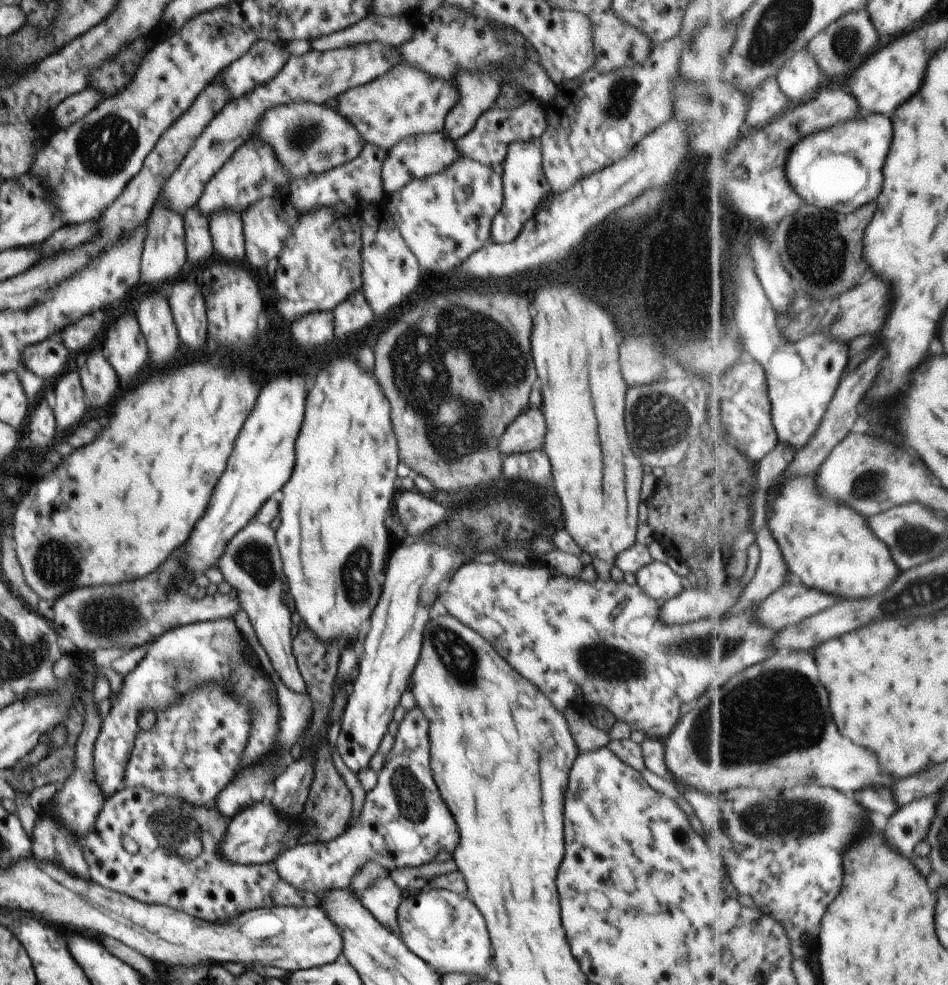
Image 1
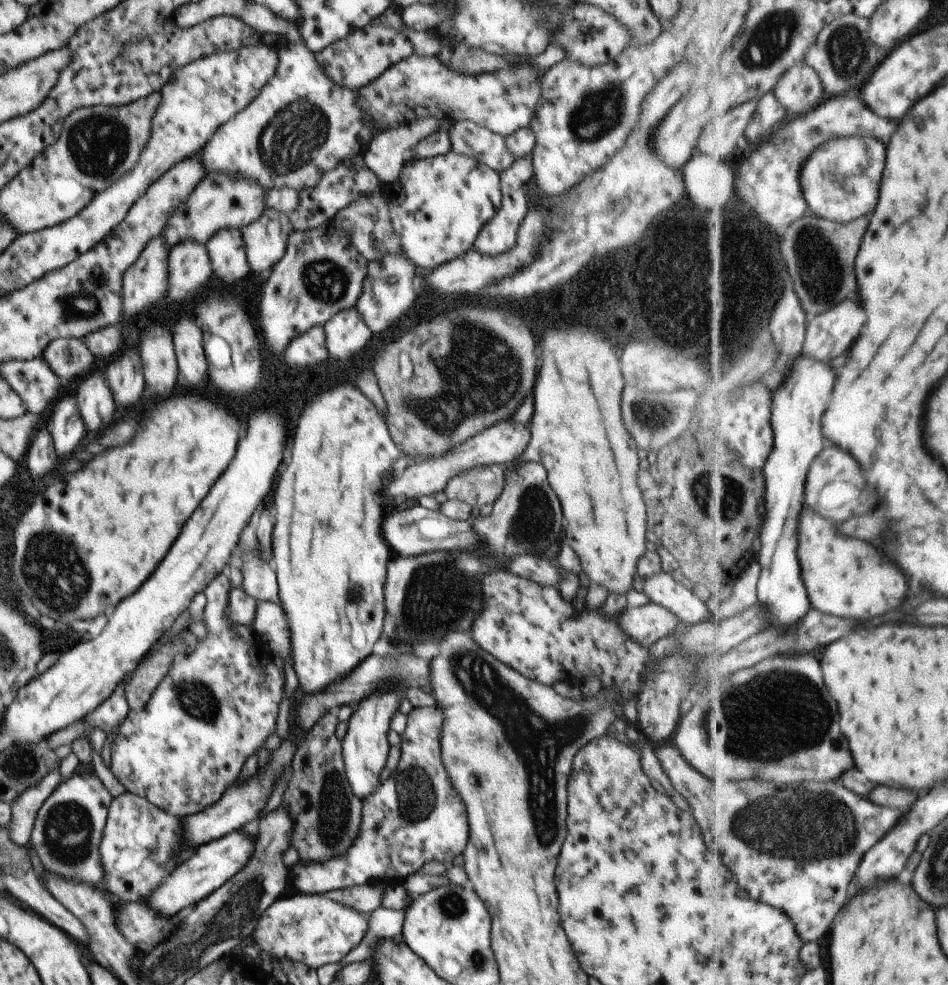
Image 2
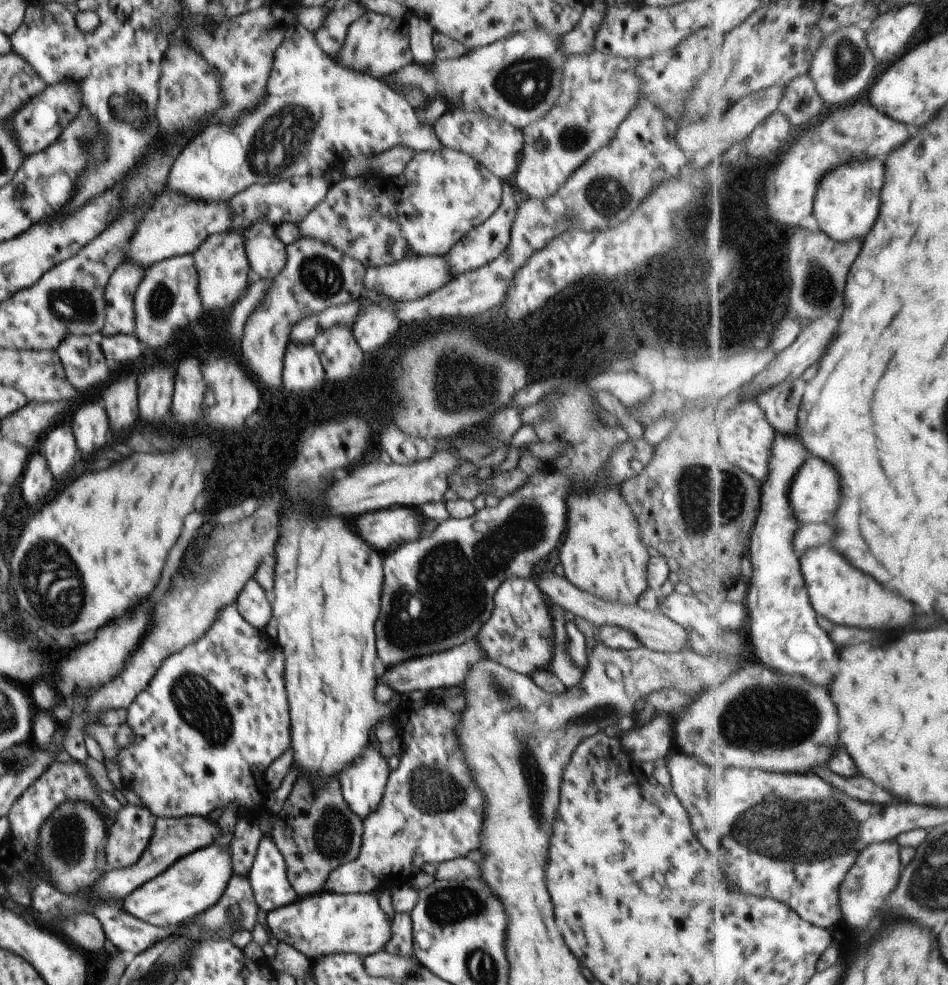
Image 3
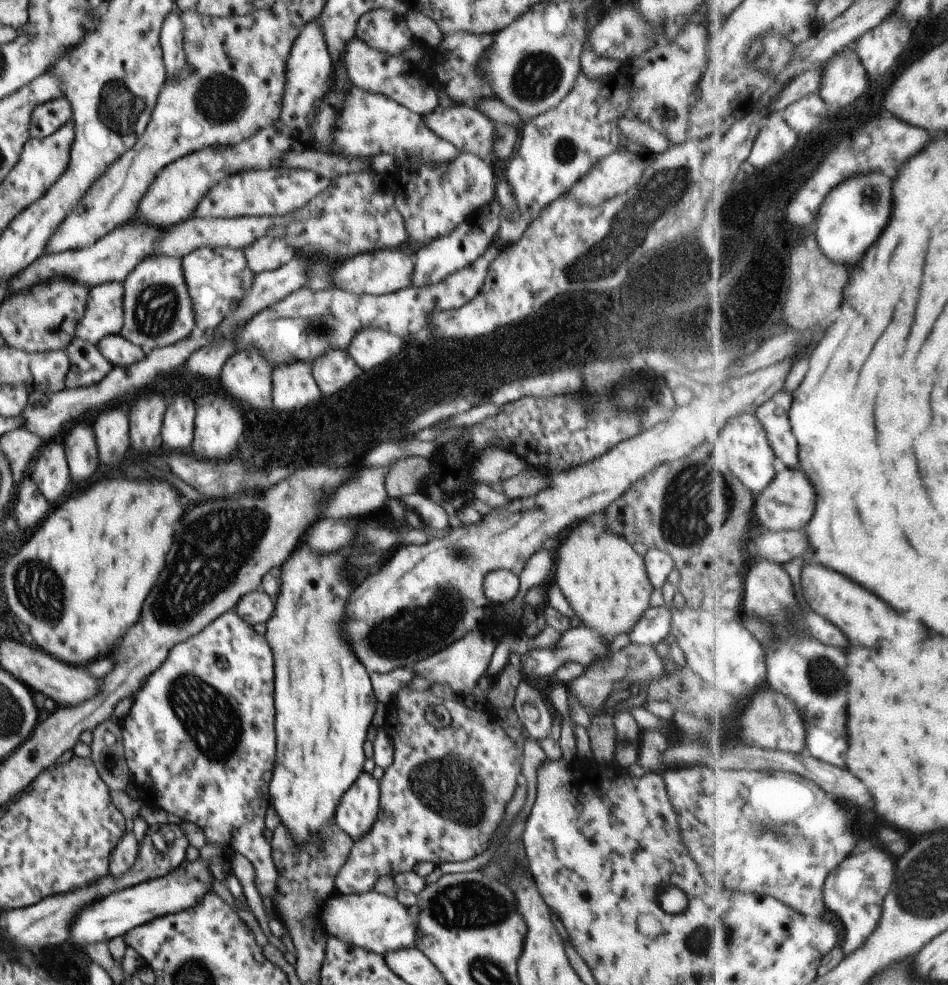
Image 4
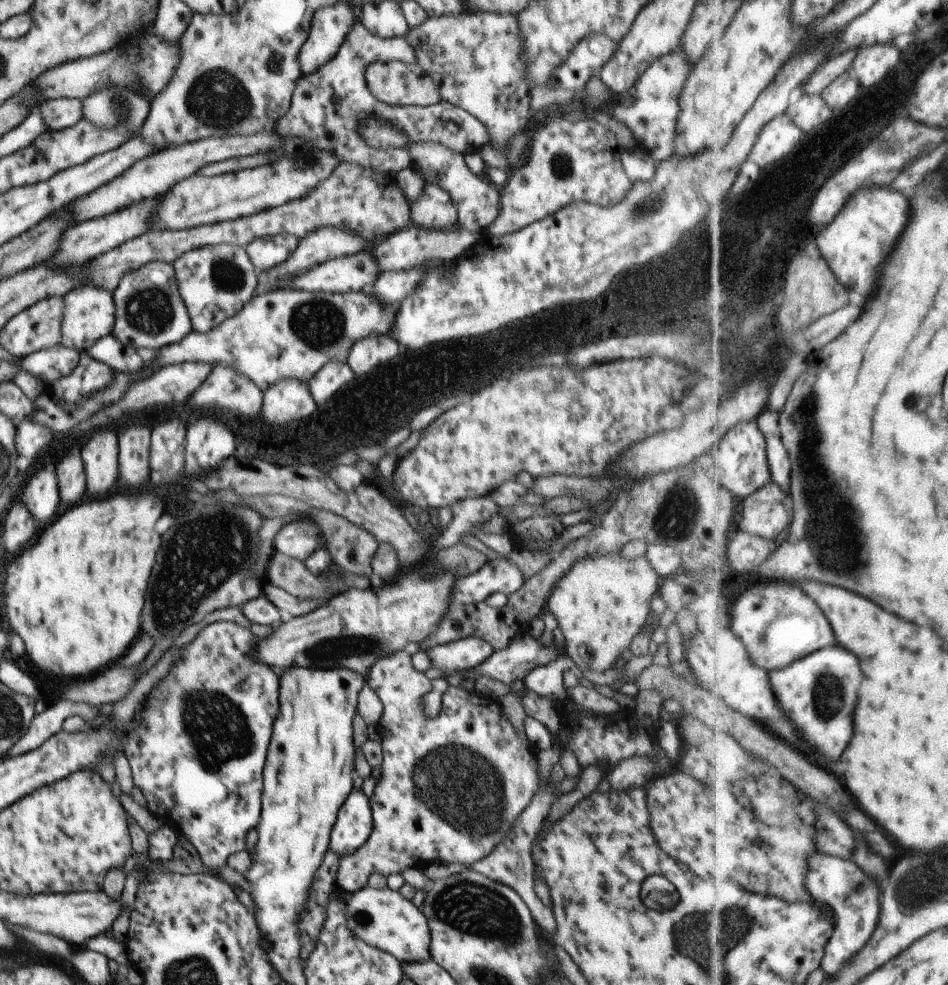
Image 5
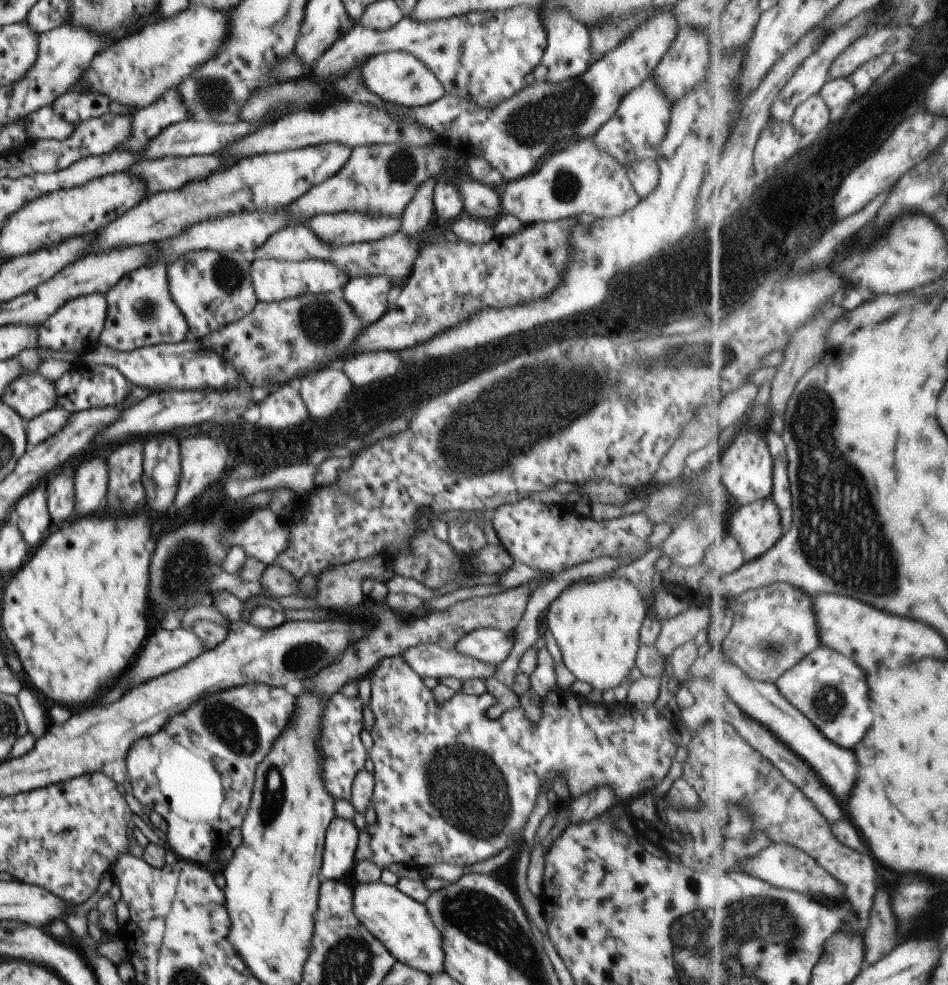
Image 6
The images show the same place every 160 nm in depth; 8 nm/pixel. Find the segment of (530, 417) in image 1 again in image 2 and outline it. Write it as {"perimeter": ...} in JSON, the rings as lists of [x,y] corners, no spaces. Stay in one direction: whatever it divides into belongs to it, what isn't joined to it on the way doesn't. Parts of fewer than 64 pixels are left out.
{"perimeter":[[[505,420],[505,422],[499,422],[495,426],[487,427],[472,437],[467,437],[458,447],[451,449],[446,452],[443,456],[436,459],[425,459],[420,462],[415,462],[412,466],[408,466],[402,473],[394,474],[394,478],[391,482],[391,478],[388,477],[387,484],[383,488],[383,492],[389,496],[389,498],[395,498],[397,502],[404,500],[405,498],[416,498],[420,495],[433,494],[433,492],[441,492],[445,483],[449,478],[455,476],[461,471],[467,472],[473,467],[485,467],[489,465],[500,465],[503,466],[507,462],[511,462],[514,458],[517,458],[521,454],[529,442],[529,430],[524,424],[517,424],[516,422],[511,422],[511,420]]]}

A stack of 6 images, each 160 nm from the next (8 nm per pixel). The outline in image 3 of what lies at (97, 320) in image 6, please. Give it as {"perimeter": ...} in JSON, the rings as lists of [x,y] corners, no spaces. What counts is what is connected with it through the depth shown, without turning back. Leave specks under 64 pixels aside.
{"perimeter":[[[123,264],[117,268],[106,288],[103,298],[107,298],[106,308],[103,308],[103,326],[98,337],[115,334],[132,335],[133,333],[133,294],[143,278],[145,268],[137,264]]]}

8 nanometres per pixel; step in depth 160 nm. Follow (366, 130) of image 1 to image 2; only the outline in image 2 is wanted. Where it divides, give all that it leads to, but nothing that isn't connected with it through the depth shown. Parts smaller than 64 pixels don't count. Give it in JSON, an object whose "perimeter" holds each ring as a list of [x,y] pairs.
{"perimeter":[[[411,54],[393,63],[373,84],[357,89],[359,108],[365,112],[362,122],[372,131],[373,137],[391,127],[427,117],[438,121],[471,121],[501,136],[511,134],[528,126],[540,103],[540,78],[534,69],[529,70],[529,64],[523,66],[525,68],[465,76],[445,68],[435,58]]]}

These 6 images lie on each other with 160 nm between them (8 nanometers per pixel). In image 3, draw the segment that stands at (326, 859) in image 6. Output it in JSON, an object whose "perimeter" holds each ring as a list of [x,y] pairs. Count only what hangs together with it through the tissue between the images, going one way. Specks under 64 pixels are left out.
{"perimeter":[[[369,740],[369,742],[367,742],[367,748],[365,748],[365,752],[363,752],[363,756],[359,756],[357,762],[347,764],[347,768],[343,768],[343,772],[338,776],[341,798],[343,798],[343,802],[347,804],[349,812],[351,812],[355,818],[359,818],[359,820],[367,818],[367,816],[377,808],[387,781],[389,769],[385,763],[385,758],[379,754],[379,746],[380,744],[377,741],[372,742]]]}

